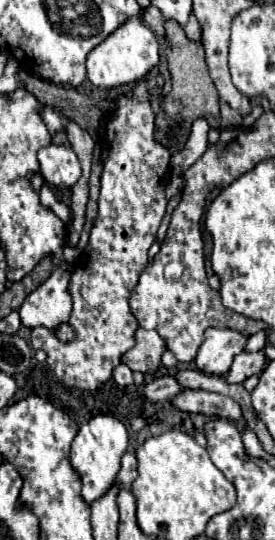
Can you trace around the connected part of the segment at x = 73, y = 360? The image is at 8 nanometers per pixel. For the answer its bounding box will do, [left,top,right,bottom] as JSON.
[32,98,170,390]

